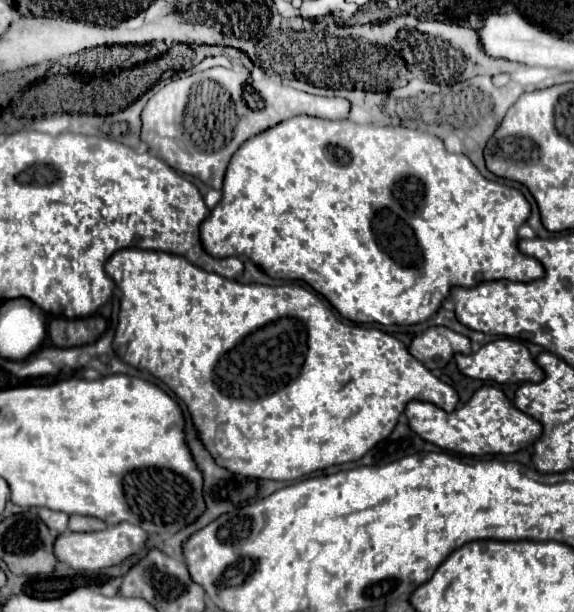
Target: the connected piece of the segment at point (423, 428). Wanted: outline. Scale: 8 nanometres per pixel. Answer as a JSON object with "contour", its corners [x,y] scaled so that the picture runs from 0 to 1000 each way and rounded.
{"contour":[[[861,631],[833,634],[822,650],[794,667],[791,673],[774,673],[770,667],[749,657],[711,657],[704,670],[714,699],[742,722],[760,725],[770,735],[784,735],[808,745],[843,745],[843,742],[895,742],[923,725],[930,725],[941,709],[944,696],[927,680],[895,667],[875,637]]]}

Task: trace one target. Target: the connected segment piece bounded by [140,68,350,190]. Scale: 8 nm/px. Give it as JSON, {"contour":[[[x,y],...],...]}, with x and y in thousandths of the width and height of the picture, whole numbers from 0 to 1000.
{"contour":[[[369,111],[338,124],[338,150],[331,150],[324,167],[314,170],[310,157],[296,157],[296,137],[289,141],[289,147],[279,147],[279,154],[272,150],[258,163],[244,186],[244,229],[258,235],[261,245],[268,245],[275,258],[282,258],[296,275],[334,284],[373,310],[387,307],[390,281],[404,252],[432,225],[519,186],[554,190],[568,196],[596,196],[606,190],[610,176],[606,163],[599,160],[544,157],[484,137],[481,144],[470,144],[470,160],[460,160],[460,176],[436,180],[422,160],[422,137],[429,131],[411,124],[411,118],[394,111]]]}

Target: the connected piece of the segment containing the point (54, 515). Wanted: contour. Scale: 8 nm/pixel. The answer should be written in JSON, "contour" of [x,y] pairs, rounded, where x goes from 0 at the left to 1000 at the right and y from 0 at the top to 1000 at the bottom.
{"contour":[[[70,830],[66,833],[70,846],[77,850],[77,856],[84,856],[84,863],[98,873],[111,873],[118,869],[118,840],[111,837],[94,837],[94,833],[84,833],[84,830]]]}

